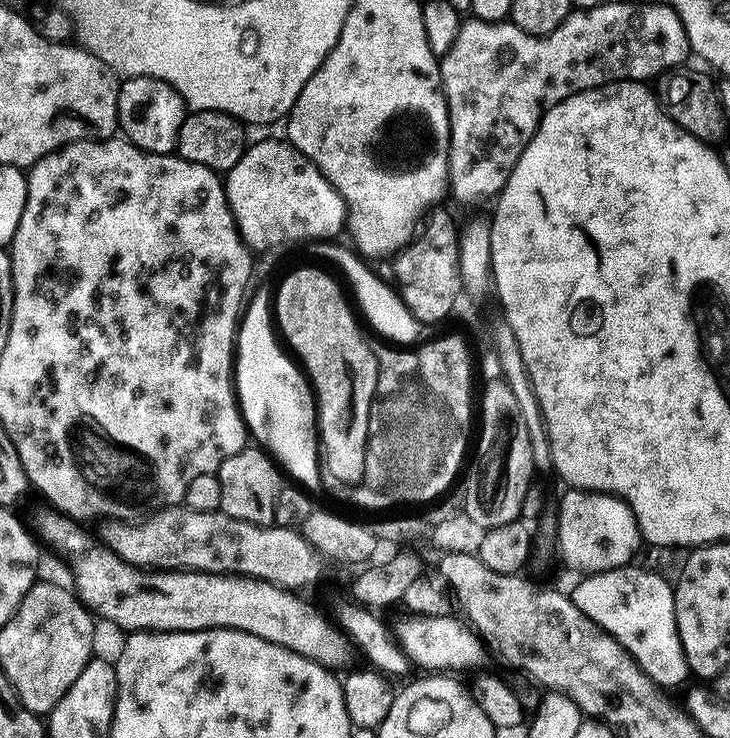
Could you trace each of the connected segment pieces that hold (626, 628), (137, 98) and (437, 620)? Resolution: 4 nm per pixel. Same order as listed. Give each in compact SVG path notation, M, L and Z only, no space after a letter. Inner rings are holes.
M638 564L624 565L622 567L615 568L610 571L602 571L596 573L589 573L584 577L581 577L581 580L573 590L570 590L570 595L572 601L588 618L590 618L596 625L598 625L604 632L610 633L620 645L627 650L632 657L639 663L642 671L651 678L653 682L663 688L671 688L670 686L680 685L686 678L689 679L690 673L688 671L688 663L686 662L684 651L682 650L682 642L680 636L677 634L677 620L676 620L676 598L675 598L675 589L669 582L658 573L652 570L646 570L644 568L638 567Z
M130 76L120 85L116 119L119 131L143 152L157 152L163 156L176 152L180 127L186 115L184 100L164 80L153 76Z
M405 614L394 626L394 637L409 661L420 670L447 670L460 674L463 668L476 668L484 660L486 644L463 619L455 620L452 614L446 616L424 616Z

